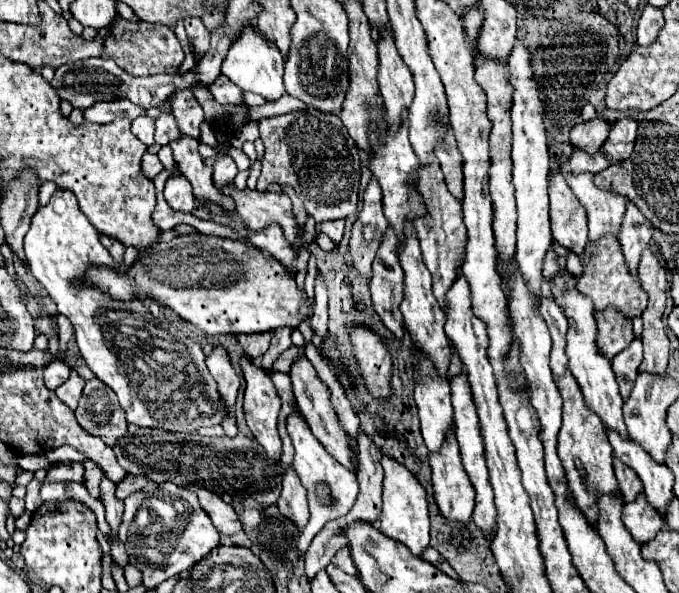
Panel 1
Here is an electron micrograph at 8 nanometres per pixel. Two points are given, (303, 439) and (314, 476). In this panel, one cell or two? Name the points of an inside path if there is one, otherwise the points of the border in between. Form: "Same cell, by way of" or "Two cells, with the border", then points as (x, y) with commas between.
Same cell, by way of (311, 458)

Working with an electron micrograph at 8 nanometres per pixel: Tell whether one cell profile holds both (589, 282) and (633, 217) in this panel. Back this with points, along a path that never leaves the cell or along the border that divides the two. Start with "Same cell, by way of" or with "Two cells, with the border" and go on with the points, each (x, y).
Two cells, with the border (617, 237), (622, 246), (622, 253), (628, 264), (629, 272), (633, 278), (638, 278)

